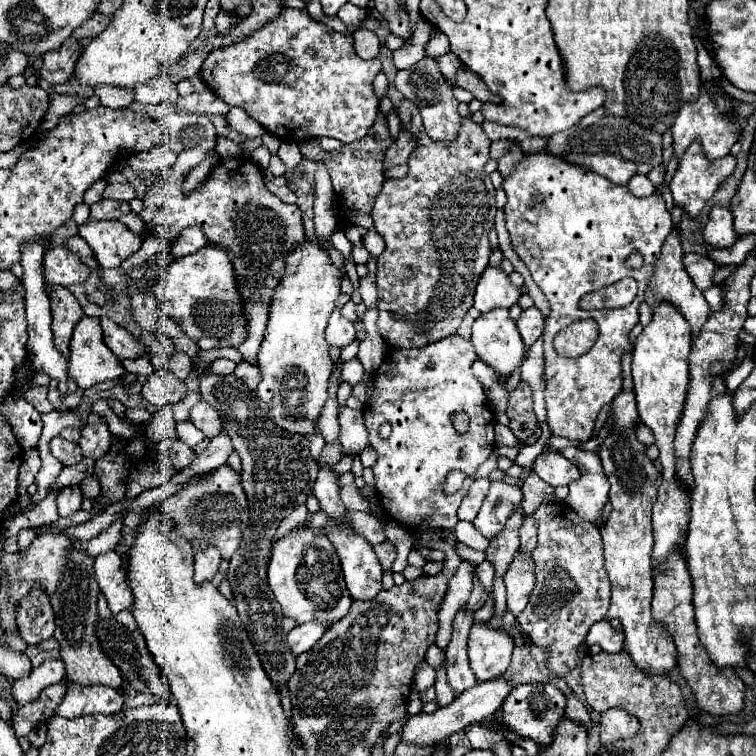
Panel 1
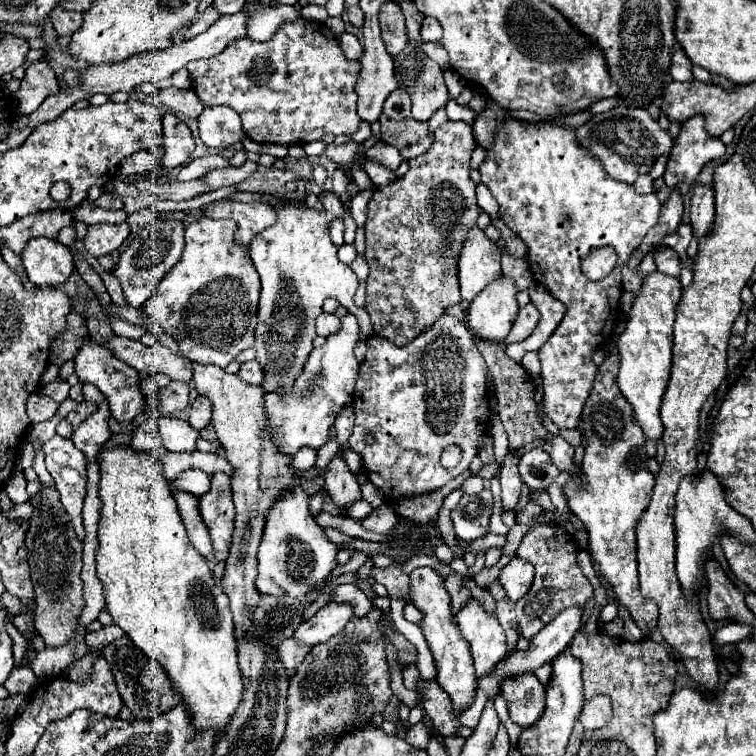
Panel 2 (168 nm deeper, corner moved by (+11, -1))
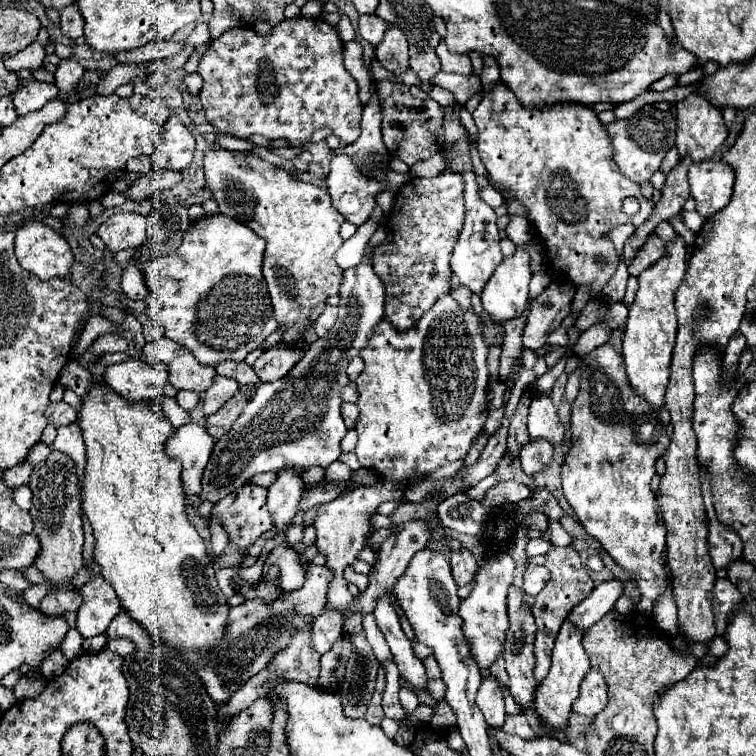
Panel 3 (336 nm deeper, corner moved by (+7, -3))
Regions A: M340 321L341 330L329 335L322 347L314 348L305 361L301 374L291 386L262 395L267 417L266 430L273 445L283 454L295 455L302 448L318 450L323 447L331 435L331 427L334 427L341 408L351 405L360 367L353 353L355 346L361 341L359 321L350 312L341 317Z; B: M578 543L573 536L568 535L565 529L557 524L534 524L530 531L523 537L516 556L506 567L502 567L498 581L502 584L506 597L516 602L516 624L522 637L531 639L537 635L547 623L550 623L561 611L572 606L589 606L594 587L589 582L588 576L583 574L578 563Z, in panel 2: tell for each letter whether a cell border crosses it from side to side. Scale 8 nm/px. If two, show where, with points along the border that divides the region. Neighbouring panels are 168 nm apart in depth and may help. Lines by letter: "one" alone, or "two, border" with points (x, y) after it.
A: one
B: two, border (515, 557), (518, 556), (526, 560), (534, 569), (531, 586), (516, 602)

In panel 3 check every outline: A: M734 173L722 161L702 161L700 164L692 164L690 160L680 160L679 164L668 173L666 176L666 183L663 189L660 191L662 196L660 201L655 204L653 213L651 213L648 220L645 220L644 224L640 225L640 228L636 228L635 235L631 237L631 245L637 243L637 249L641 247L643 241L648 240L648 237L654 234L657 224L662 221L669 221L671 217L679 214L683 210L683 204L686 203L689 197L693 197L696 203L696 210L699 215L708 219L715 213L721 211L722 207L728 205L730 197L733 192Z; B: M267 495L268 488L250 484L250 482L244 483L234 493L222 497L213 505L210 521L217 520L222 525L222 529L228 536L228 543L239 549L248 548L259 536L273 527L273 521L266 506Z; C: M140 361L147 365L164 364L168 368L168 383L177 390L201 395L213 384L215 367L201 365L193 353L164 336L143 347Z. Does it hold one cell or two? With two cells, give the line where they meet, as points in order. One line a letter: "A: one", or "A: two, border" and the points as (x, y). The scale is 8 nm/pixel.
A: two, border (691, 163), (687, 170), (690, 196)
B: one
C: one

